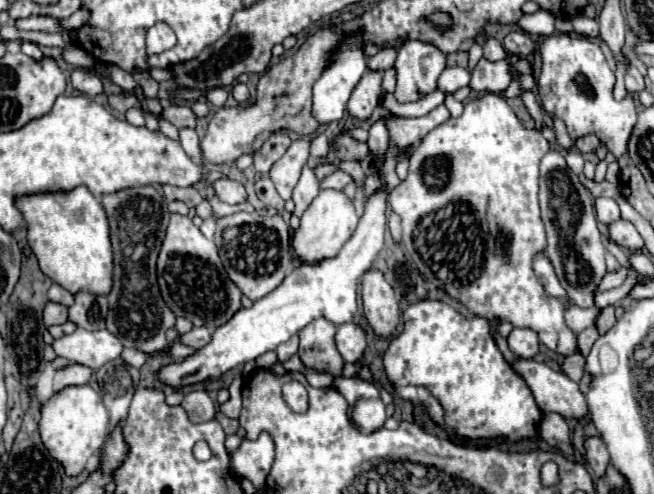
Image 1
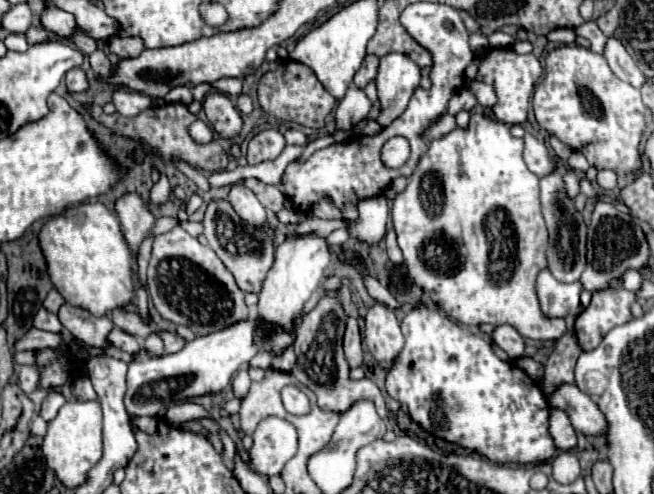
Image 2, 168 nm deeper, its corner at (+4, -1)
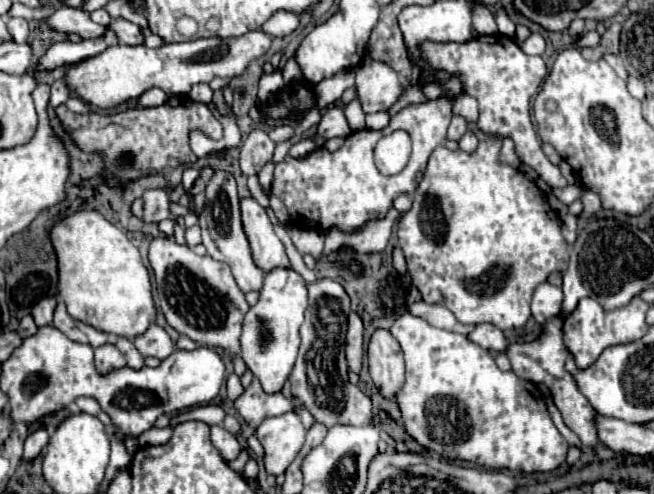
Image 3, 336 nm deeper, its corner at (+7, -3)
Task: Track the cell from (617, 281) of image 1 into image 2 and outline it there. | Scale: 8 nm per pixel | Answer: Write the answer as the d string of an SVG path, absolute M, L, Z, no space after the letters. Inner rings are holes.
M544 268L536 280L538 300L540 300L544 314L548 316L578 314L582 290L584 288L580 282L572 282L572 284L556 282L556 278L550 274L548 268Z

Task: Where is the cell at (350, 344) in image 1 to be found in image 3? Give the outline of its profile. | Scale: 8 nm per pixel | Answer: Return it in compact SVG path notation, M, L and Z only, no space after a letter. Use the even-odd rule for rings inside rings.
M351 312L349 314L349 330L347 330L347 364L349 370L359 374L361 372L361 362L363 362L363 322L359 314Z

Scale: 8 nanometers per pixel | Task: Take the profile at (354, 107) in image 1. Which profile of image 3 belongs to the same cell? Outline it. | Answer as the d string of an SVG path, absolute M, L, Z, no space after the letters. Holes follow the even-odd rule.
M333 106L325 112L325 116L321 116L321 122L317 124L317 136L321 136L323 140L329 138L347 138L351 134L351 128L347 124L345 112L341 106Z

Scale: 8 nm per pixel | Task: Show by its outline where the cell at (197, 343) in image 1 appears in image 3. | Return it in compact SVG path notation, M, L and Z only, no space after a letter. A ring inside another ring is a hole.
M153 324L145 334L135 336L133 338L133 344L141 352L143 358L155 356L159 360L165 360L175 350L169 334L163 328L159 328L157 324Z

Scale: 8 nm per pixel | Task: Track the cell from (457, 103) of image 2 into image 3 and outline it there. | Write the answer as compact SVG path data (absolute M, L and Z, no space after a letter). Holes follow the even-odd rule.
M453 116L451 124L449 124L449 130L447 130L447 140L455 140L459 142L459 138L467 132L467 122L461 118L461 116Z

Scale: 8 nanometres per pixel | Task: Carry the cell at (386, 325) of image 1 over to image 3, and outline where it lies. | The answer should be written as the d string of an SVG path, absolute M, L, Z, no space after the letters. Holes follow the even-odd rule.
M375 330L367 350L369 374L385 400L395 402L395 394L405 382L403 352L397 340L387 330Z

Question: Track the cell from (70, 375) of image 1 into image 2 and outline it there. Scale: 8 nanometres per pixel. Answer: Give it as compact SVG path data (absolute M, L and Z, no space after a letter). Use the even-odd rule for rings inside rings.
M50 390L50 392L46 394L46 398L44 398L44 402L42 402L42 410L40 410L42 418L44 418L46 422L52 420L52 418L58 414L58 410L60 410L60 406L62 406L64 402L66 402L66 398L64 398L62 392Z

